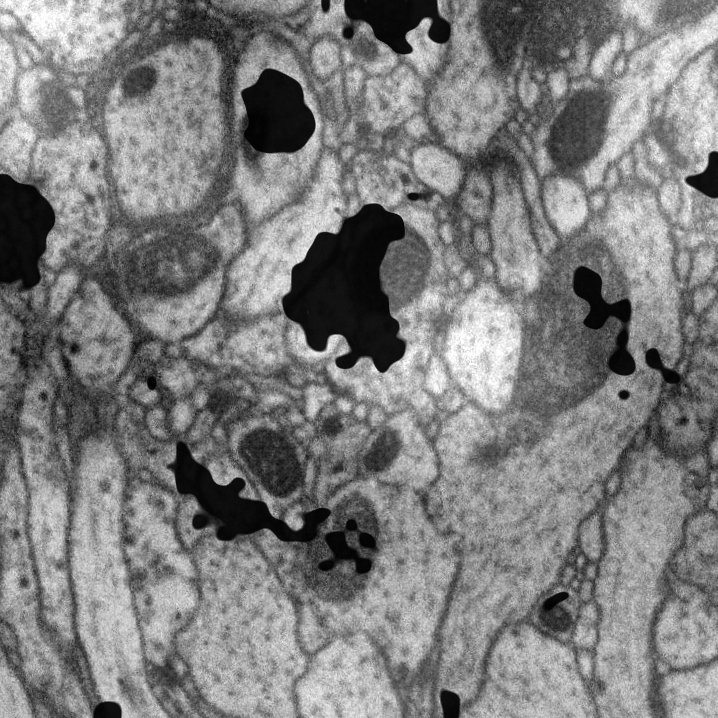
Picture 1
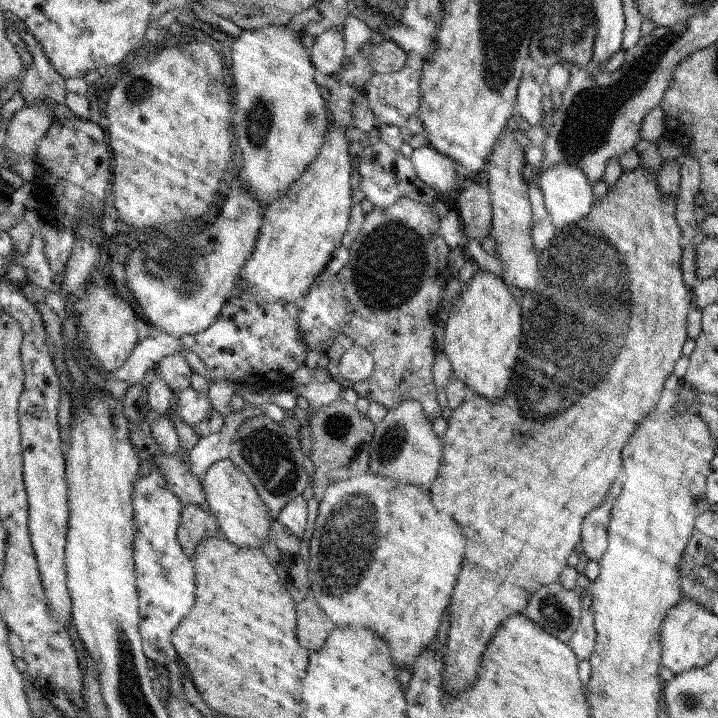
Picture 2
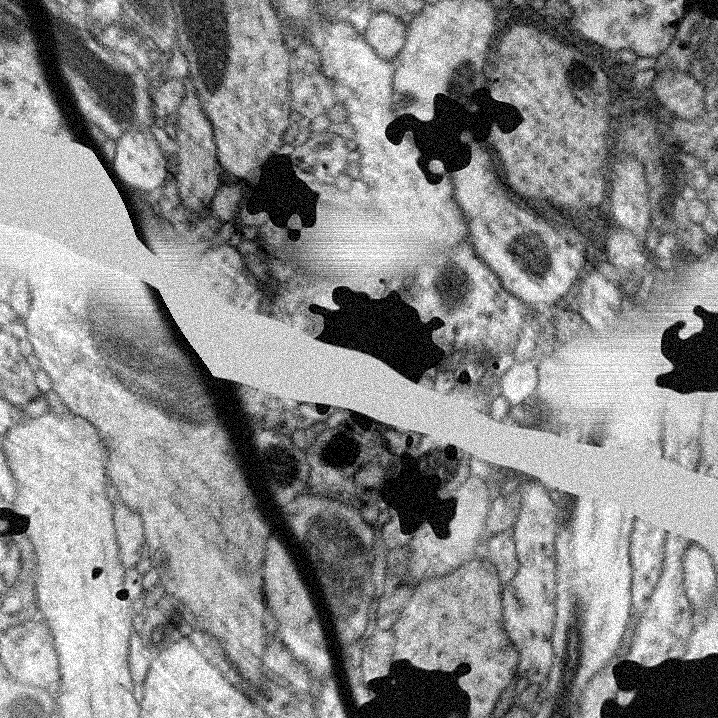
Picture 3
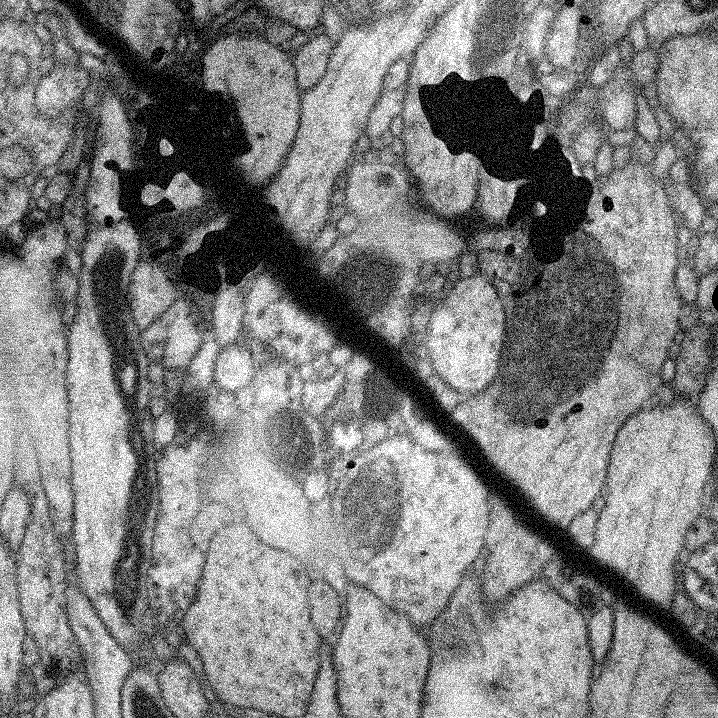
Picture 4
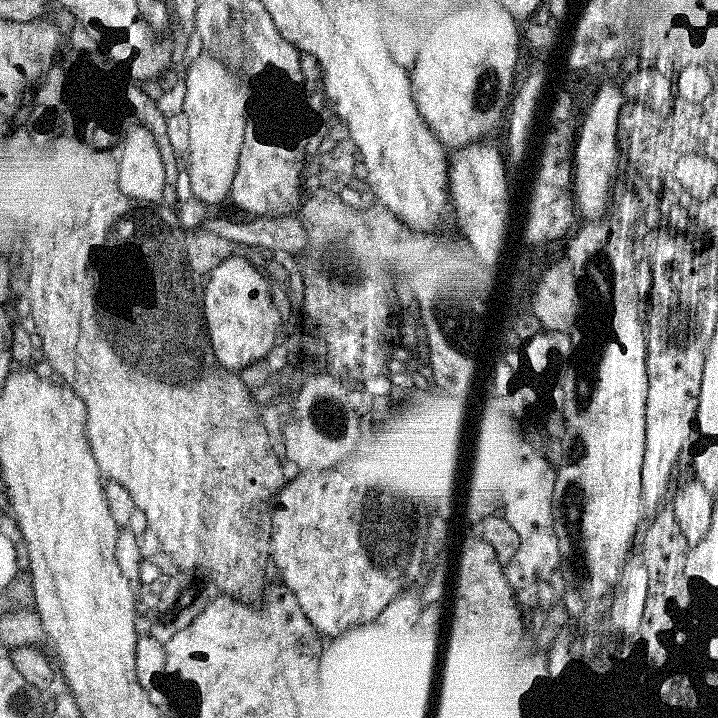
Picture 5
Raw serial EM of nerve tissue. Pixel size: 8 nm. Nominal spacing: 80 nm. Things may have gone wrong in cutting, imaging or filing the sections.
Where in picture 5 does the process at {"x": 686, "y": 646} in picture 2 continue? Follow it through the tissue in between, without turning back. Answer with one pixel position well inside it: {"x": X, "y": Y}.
{"x": 35, "y": 666}

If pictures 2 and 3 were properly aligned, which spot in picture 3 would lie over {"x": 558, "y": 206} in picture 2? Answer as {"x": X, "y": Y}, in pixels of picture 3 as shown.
{"x": 150, "y": 183}

